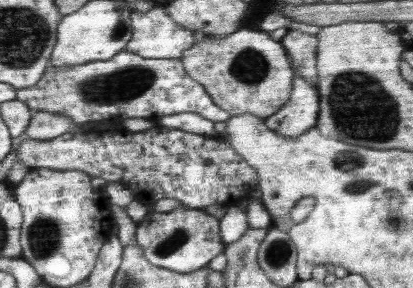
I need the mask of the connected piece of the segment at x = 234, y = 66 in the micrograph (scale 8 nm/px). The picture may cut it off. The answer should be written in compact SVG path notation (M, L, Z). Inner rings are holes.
M249 25L225 37L205 36L183 53L181 61L187 75L203 85L211 99L231 116L249 112L265 119L285 105L293 89L295 72L281 42Z

